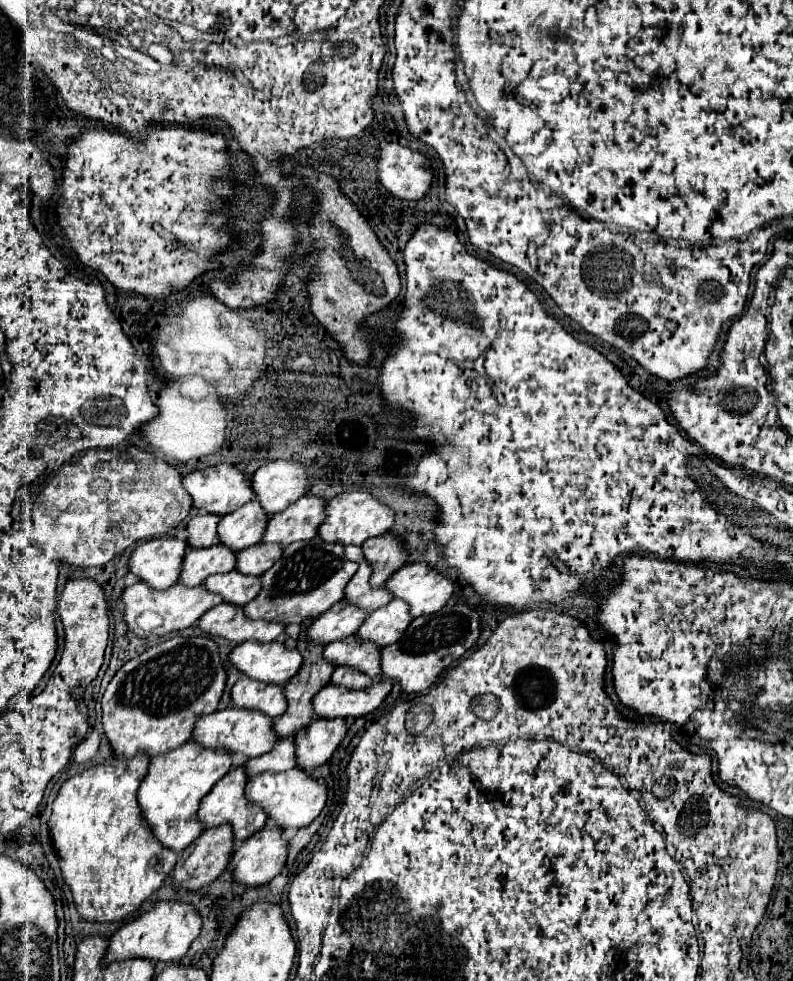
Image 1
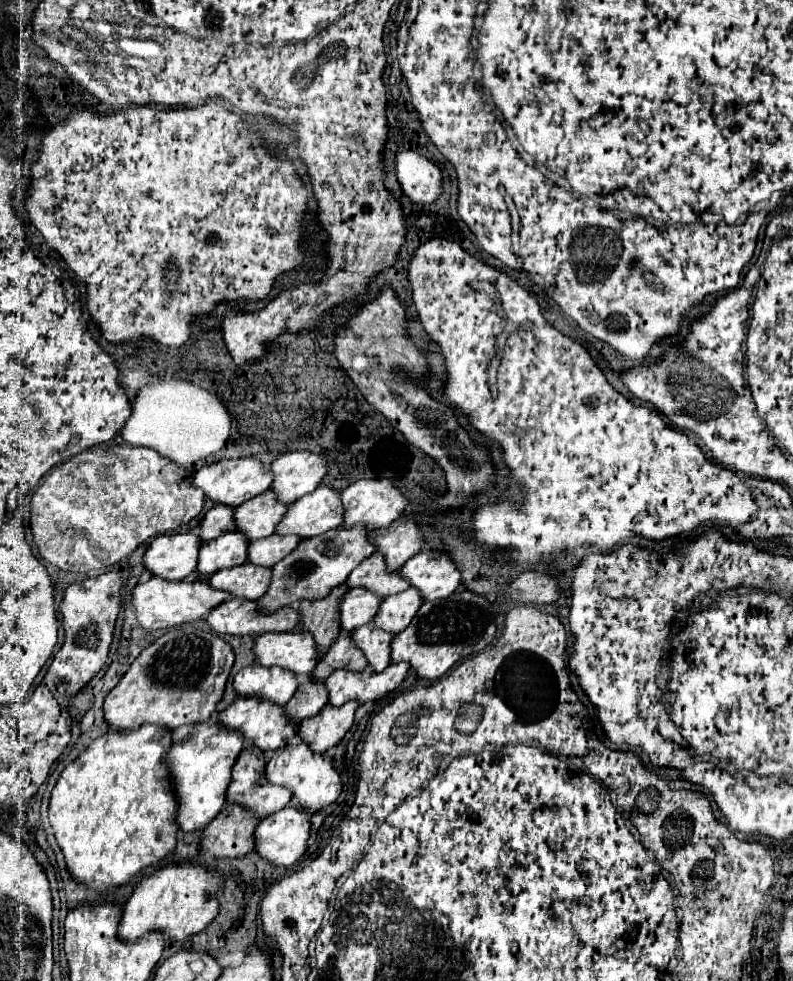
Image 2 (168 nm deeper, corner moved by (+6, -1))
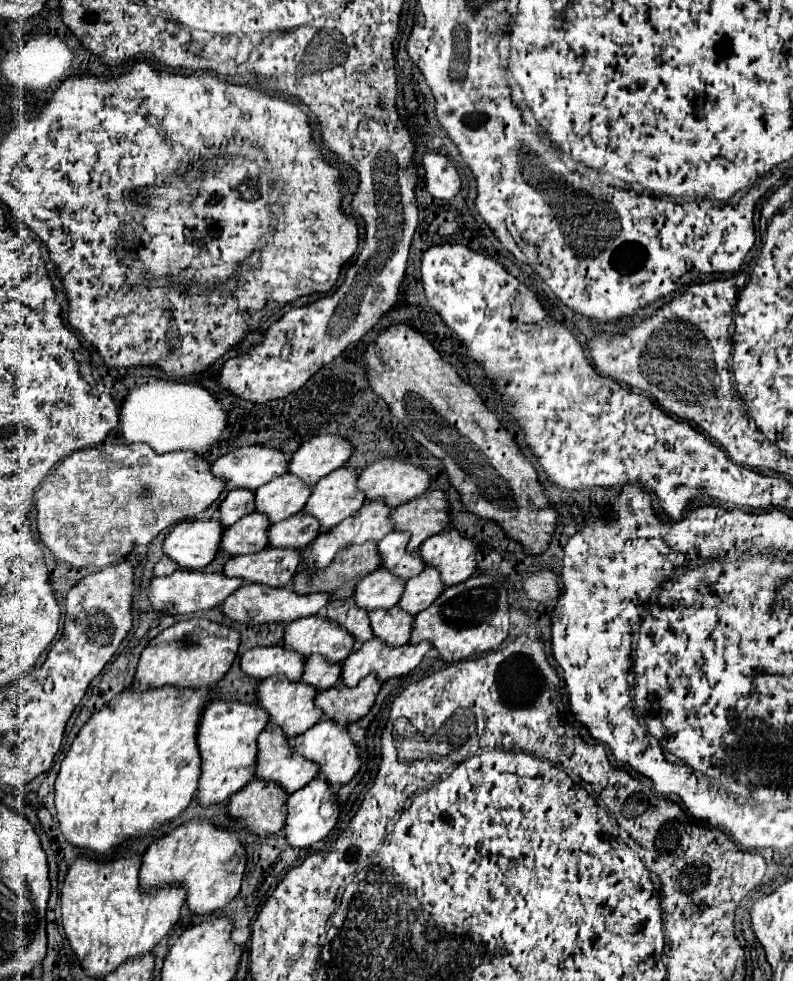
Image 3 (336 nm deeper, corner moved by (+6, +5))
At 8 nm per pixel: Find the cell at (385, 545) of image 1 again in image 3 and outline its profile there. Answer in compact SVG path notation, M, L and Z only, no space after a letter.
M440 490L426 492L392 510L390 520L396 532L408 532L410 540L406 550L416 550L426 538L438 534L450 524L446 496Z

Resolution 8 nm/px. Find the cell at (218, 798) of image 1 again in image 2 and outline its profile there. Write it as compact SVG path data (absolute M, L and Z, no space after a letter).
M248 744L234 766L232 784L228 788L228 802L246 806L260 818L282 810L292 798L290 790L284 786L266 782L262 770L266 770L264 752L258 750L258 746Z

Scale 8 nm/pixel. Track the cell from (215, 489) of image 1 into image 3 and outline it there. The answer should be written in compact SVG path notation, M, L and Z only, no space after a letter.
M244 446L220 456L210 466L210 472L216 478L222 478L230 490L246 488L254 492L262 484L282 476L286 472L286 462L288 458L280 450L268 446Z

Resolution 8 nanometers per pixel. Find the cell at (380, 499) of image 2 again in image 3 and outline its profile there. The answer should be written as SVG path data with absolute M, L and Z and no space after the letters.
M378 460L378 462L370 464L368 468L364 468L360 472L356 486L358 486L360 492L364 492L366 502L382 500L388 508L396 508L396 506L400 506L400 504L404 504L404 502L408 502L408 500L412 500L416 496L422 496L430 486L430 476L422 468L418 468L418 466L410 464L410 462Z

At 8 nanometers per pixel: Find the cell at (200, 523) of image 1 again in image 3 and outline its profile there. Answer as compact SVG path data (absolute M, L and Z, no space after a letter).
M230 490L228 496L218 506L220 524L224 528L232 526L250 512L254 512L254 492L250 490Z

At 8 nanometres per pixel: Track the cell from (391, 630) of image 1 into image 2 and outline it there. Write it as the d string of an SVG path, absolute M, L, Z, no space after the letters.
M410 586L402 594L384 598L384 602L374 618L374 624L382 630L398 634L412 622L412 618L420 610L420 606L422 606L422 596L418 594L418 590L414 590Z

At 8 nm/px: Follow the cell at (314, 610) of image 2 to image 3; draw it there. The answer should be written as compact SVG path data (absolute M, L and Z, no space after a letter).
M376 544L346 548L346 552L340 552L338 560L334 560L334 564L326 568L326 572L318 572L318 576L302 576L302 572L298 572L294 576L292 590L296 594L324 592L330 596L330 600L346 600L354 596L358 580L374 572L376 568L378 568Z

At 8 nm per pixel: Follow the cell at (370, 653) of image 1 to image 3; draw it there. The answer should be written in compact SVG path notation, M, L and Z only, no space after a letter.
M396 606L390 610L372 610L368 612L370 626L376 638L380 638L384 644L398 648L404 646L410 638L410 628L414 616L408 616L406 612L398 610Z

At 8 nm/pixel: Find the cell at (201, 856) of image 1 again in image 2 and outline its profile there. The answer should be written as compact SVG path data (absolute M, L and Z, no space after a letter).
M224 804L220 814L206 826L202 836L202 850L210 850L218 858L238 858L246 856L254 850L254 830L258 826L258 816L254 812L238 806L238 804Z

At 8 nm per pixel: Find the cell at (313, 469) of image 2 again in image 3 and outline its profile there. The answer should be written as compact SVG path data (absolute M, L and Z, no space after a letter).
M314 436L304 442L288 464L288 472L300 478L304 484L314 486L320 478L344 466L352 454L352 444L340 436Z

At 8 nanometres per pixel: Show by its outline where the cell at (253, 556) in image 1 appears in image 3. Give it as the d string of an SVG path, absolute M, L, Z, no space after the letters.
M298 512L268 528L268 546L304 548L310 540L314 540L314 536L318 536L318 532L320 532L320 524L312 516Z

